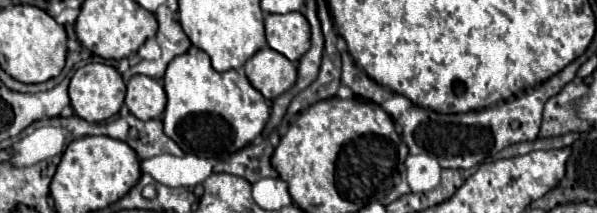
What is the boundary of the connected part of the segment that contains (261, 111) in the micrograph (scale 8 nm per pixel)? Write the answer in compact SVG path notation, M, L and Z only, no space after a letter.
M197 48L169 62L163 86L167 92L167 108L163 112L165 134L173 138L185 154L225 160L251 144L269 120L269 106L263 94L249 84L243 70L217 72L209 56Z

